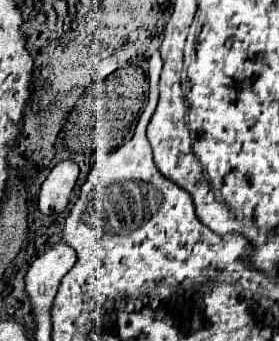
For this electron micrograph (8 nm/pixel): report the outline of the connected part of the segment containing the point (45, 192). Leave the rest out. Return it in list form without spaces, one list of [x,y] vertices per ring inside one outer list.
[[[71,159],[57,163],[39,191],[39,211],[45,215],[63,213],[79,177],[79,165]]]

